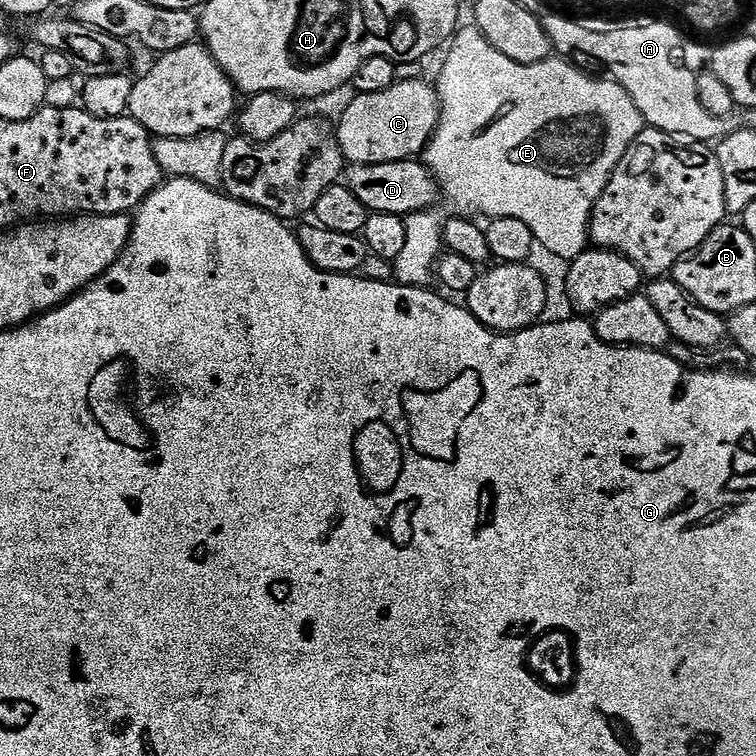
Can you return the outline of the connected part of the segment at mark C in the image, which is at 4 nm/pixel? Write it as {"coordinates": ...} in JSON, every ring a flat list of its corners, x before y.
{"coordinates":[[397,79,390,90,378,94,356,94,351,97,348,109,340,116,340,124,335,125,336,137,340,149,348,164,381,164,395,160,411,160,419,157,428,146,428,140,434,134,436,123,440,121,440,103,436,89,424,80]]}

